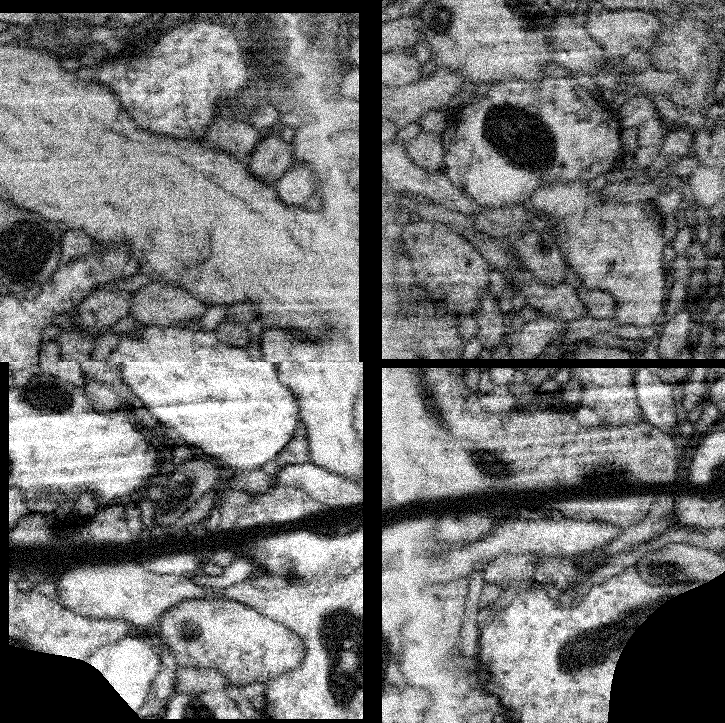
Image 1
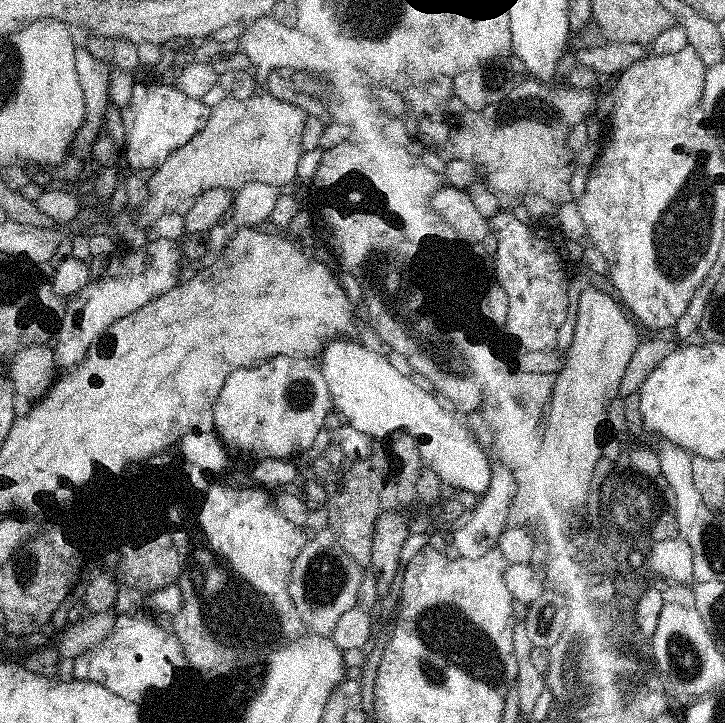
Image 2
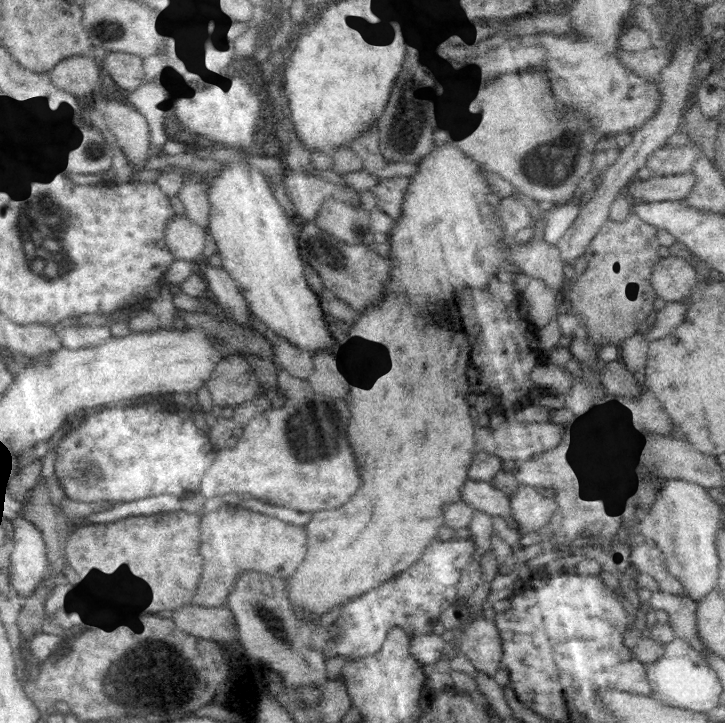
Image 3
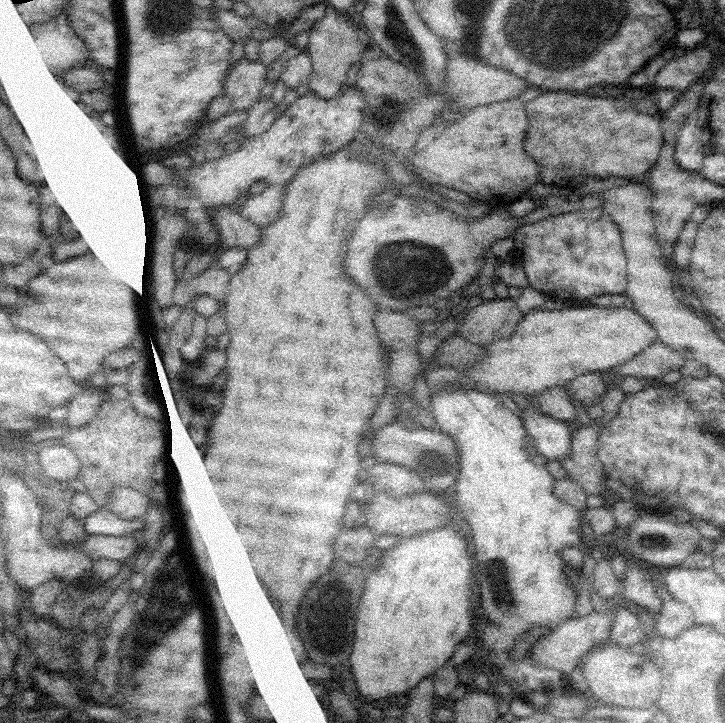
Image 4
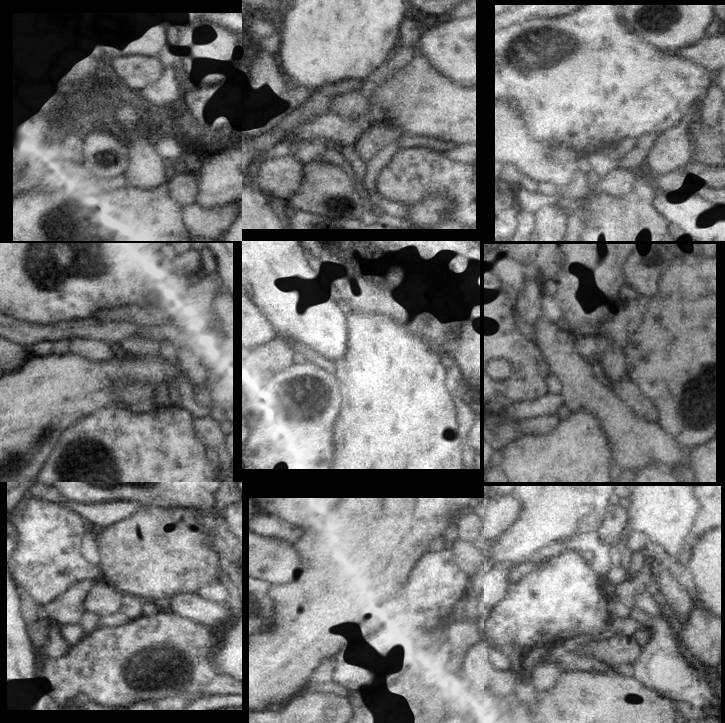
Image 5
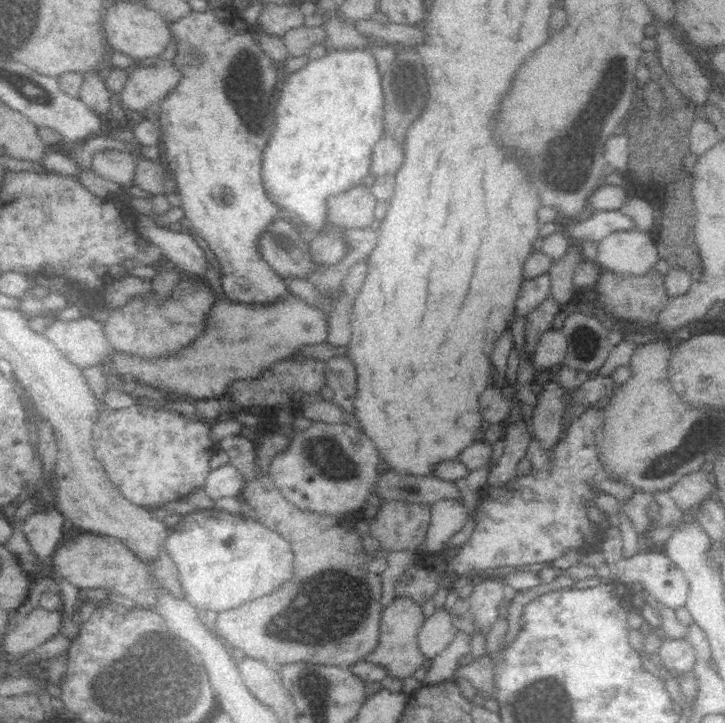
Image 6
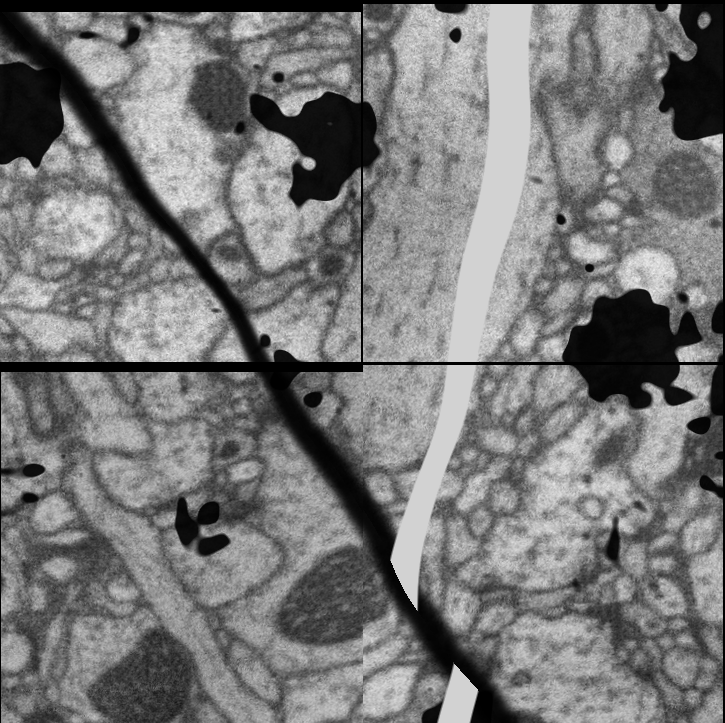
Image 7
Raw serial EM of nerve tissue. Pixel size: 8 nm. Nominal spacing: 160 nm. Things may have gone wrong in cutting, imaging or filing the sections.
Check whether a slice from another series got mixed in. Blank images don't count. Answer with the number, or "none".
none

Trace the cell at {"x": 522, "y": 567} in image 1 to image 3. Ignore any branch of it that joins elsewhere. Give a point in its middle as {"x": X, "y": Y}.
{"x": 233, "y": 541}

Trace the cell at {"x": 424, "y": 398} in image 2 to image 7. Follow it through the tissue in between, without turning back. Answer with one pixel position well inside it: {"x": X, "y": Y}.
{"x": 187, "y": 109}

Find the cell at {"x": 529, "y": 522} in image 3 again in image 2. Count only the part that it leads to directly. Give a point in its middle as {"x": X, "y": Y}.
{"x": 201, "y": 215}

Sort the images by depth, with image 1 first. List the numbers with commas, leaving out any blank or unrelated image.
1, 7, 6, 4, 3, 5, 2

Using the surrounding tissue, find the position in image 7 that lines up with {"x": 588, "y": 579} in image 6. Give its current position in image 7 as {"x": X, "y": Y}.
{"x": 577, "y": 597}

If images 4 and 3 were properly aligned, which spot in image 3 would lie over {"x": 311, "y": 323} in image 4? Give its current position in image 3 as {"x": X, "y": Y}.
{"x": 399, "y": 403}

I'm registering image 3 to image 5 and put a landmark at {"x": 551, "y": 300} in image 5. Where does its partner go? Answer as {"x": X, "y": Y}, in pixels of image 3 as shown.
{"x": 567, "y": 306}

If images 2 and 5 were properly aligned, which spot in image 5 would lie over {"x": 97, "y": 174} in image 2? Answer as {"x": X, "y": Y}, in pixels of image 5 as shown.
{"x": 506, "y": 634}

